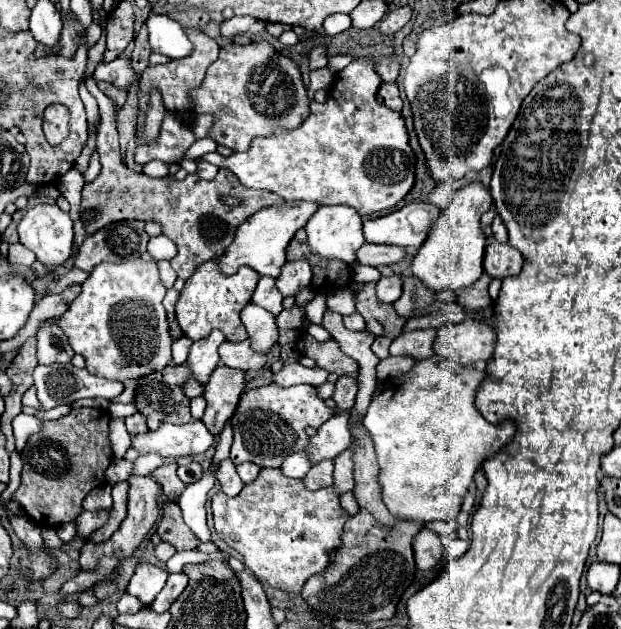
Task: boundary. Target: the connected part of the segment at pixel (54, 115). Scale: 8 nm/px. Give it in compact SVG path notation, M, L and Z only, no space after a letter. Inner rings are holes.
M49 105L45 109L43 131L51 145L59 145L69 135L69 111L65 105Z

